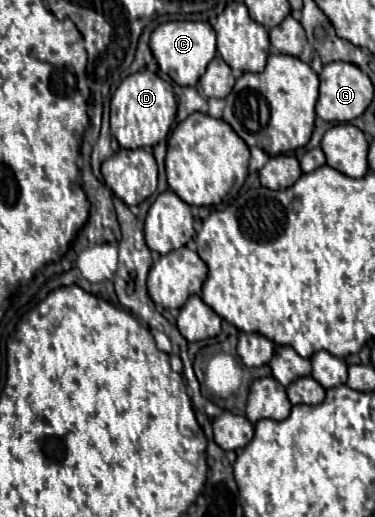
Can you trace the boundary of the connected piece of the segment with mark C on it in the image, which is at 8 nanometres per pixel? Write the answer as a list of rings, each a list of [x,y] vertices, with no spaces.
[[[174,20],[160,24],[150,36],[150,50],[160,66],[176,84],[180,86],[196,86],[206,64],[216,54],[216,33],[208,22],[190,22],[190,20]]]

